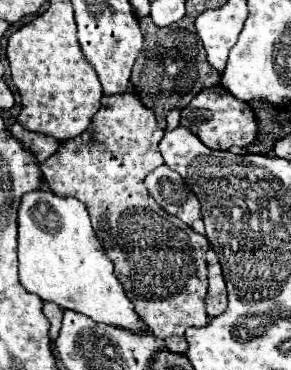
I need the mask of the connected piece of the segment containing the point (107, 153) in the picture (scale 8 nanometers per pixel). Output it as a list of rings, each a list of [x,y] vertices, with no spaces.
[[[128,86],[128,92],[124,92],[124,96],[104,96],[102,108],[92,118],[88,130],[72,140],[62,142],[56,154],[40,164],[40,170],[52,192],[58,196],[74,196],[86,206],[92,218],[92,228],[106,256],[112,260],[116,278],[124,286],[124,292],[134,304],[138,316],[154,336],[166,342],[168,350],[184,354],[188,350],[184,332],[188,328],[206,326],[212,320],[206,314],[204,302],[208,290],[208,240],[176,216],[164,212],[144,188],[144,176],[164,162],[158,150],[162,136],[164,130],[158,128],[152,112],[148,112],[148,108],[144,108],[144,104],[132,96],[132,86]]]

